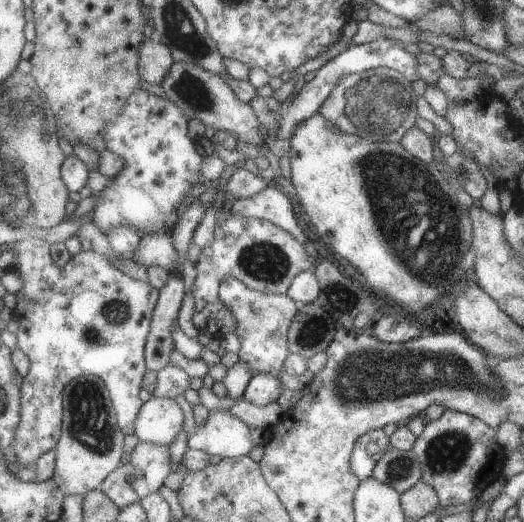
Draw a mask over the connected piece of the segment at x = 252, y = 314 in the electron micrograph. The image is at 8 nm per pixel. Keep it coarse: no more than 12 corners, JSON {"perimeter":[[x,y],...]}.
{"perimeter":[[233,277],[219,295],[239,323],[239,360],[279,378],[301,305]]}

